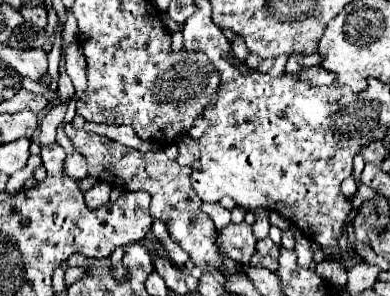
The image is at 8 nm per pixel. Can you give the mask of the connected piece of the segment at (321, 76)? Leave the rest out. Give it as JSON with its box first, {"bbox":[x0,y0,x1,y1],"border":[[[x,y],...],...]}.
{"bbox":[298,68,337,86],"border":[[[310,68],[310,70],[298,72],[298,78],[300,78],[302,82],[308,82],[308,84],[314,86],[321,86],[333,83],[337,76],[332,72],[322,70],[322,68]]]}

